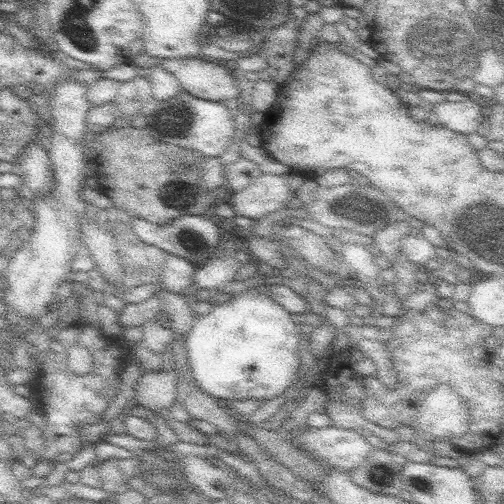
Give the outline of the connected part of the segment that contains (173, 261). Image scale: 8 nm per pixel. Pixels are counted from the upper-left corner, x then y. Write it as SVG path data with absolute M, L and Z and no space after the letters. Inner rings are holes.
M168 254L166 265L163 267L161 282L162 288L182 294L190 284L194 284L198 266L186 258L179 258Z

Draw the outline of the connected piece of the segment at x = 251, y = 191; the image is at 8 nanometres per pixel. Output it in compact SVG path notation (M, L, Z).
M263 174L247 188L227 195L236 215L264 219L268 214L286 208L288 200L296 194L288 182L290 174Z

